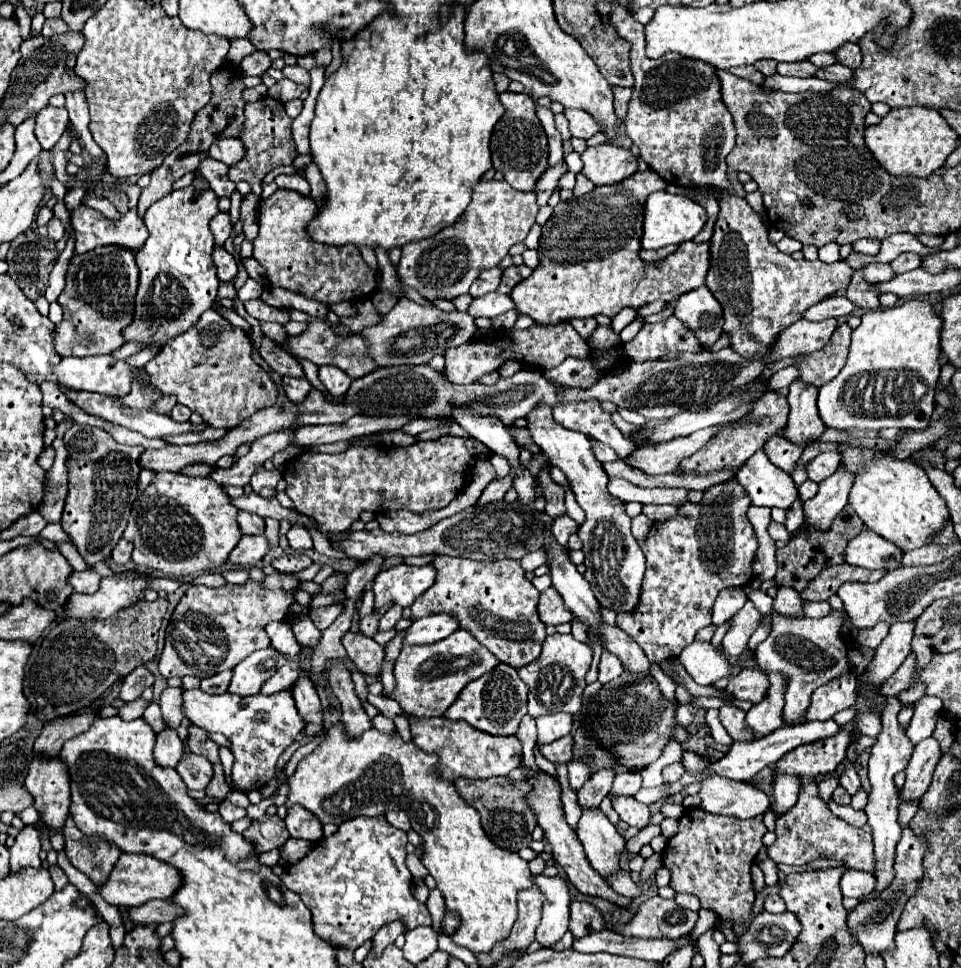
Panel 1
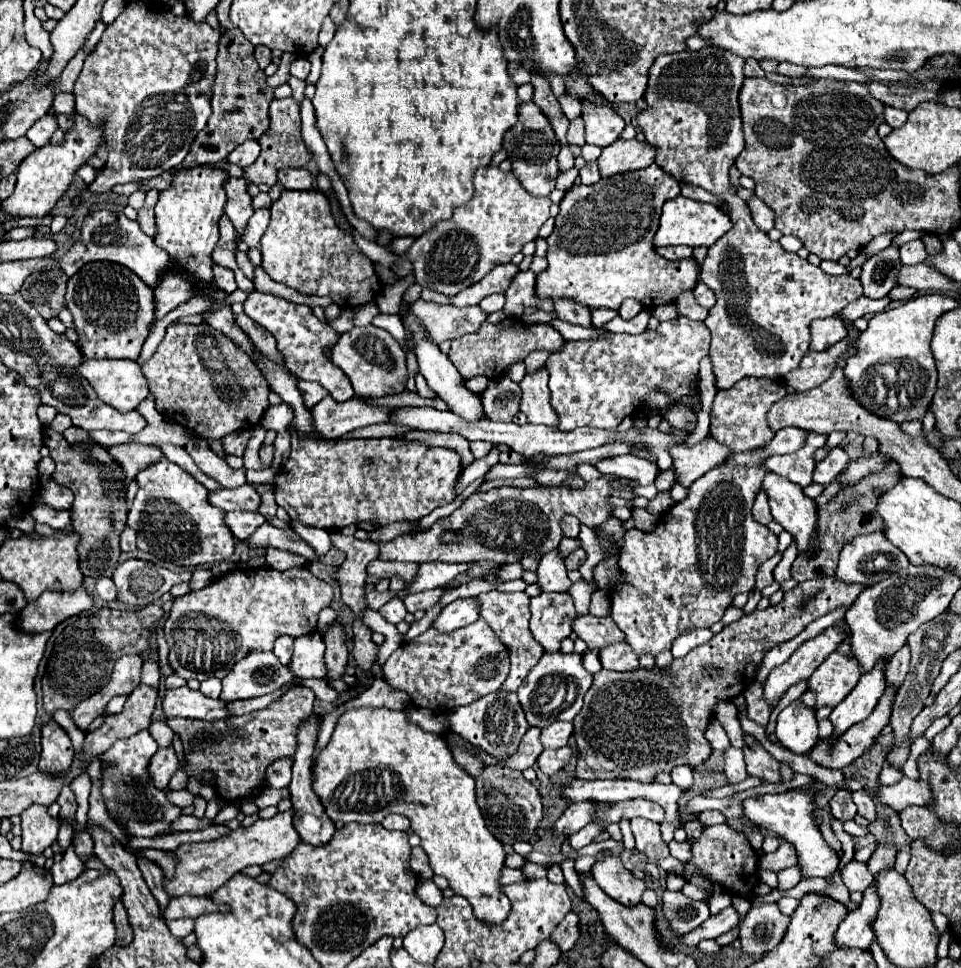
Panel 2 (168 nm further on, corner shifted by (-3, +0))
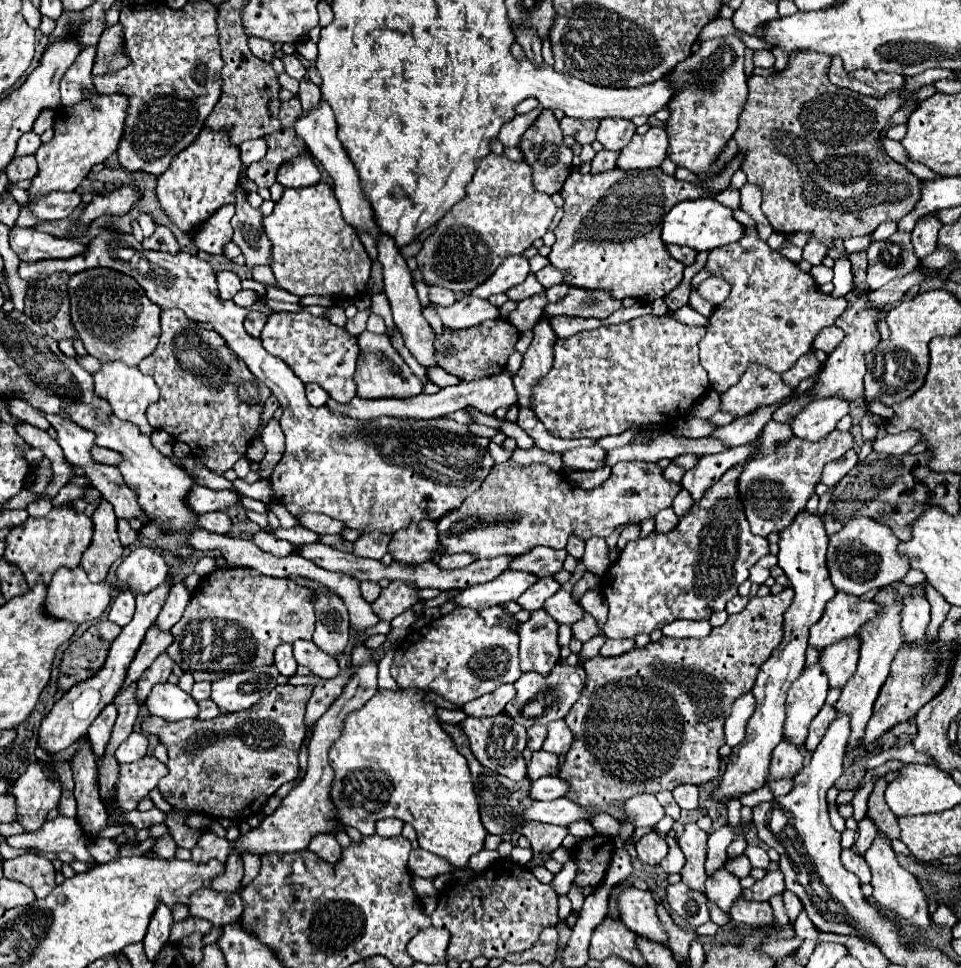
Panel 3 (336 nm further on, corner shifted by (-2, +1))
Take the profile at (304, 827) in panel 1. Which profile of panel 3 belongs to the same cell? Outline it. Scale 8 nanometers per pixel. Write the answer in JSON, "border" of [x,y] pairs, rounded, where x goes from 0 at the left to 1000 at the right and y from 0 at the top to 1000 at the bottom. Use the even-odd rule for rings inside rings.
{"border":[[[330,862],[326,864],[326,868],[322,870],[322,878],[328,880],[332,886],[349,893],[355,884],[355,874],[353,870],[349,868],[347,862]]]}

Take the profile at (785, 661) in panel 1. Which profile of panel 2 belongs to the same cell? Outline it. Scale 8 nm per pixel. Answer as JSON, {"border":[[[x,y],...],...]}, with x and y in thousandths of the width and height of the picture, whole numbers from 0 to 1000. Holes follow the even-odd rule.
{"border":[[[830,724],[812,735],[807,743],[807,763],[828,780],[841,780],[850,769],[851,749],[845,732],[832,730]]]}

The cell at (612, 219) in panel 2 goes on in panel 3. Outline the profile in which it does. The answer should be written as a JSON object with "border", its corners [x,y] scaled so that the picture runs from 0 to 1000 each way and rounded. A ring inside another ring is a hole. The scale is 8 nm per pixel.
{"border":[[[769,161],[748,182],[732,188],[732,192],[694,182],[688,174],[655,178],[638,174],[625,180],[605,180],[598,174],[584,194],[588,221],[578,236],[580,248],[569,267],[588,285],[592,295],[630,300],[640,310],[657,306],[669,314],[692,308],[709,293],[713,275],[694,262],[688,248],[690,223],[704,209],[736,205],[738,198],[757,194],[767,174]]]}

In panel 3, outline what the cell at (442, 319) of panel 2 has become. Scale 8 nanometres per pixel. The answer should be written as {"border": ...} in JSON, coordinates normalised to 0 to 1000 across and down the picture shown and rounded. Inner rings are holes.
{"border":[[[482,308],[467,318],[461,318],[457,314],[448,314],[446,318],[457,324],[459,333],[467,341],[486,341],[490,337],[498,337],[501,333],[519,326],[519,318],[511,316],[507,310],[501,308]]]}

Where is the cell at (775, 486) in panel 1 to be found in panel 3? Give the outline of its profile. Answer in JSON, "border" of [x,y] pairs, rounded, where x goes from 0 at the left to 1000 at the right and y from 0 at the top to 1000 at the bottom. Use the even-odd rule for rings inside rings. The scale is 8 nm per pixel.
{"border":[[[831,529],[827,537],[811,550],[811,585],[827,610],[827,618],[817,632],[817,657],[813,667],[802,676],[802,680],[792,688],[788,705],[784,709],[784,717],[788,723],[786,738],[777,748],[775,764],[763,773],[752,806],[748,808],[742,824],[748,829],[759,826],[761,822],[771,822],[786,814],[792,814],[798,806],[798,793],[802,789],[802,777],[815,762],[815,748],[819,744],[819,711],[827,705],[831,694],[838,690],[838,671],[842,661],[842,649],[856,636],[856,628],[871,614],[863,599],[863,591],[858,585],[861,572],[861,552],[856,545],[854,533],[848,529]]]}

